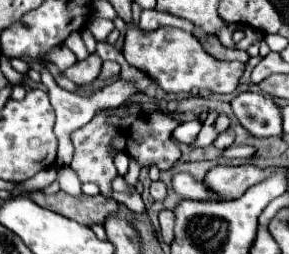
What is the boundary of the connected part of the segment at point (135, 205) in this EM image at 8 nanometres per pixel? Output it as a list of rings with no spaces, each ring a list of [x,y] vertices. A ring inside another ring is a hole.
[[[113,191],[113,199],[125,203],[125,205],[131,207],[131,211],[135,211],[135,213],[145,213],[145,203],[143,203],[143,199],[141,199],[141,195],[139,195],[137,191],[133,191],[133,195]]]

